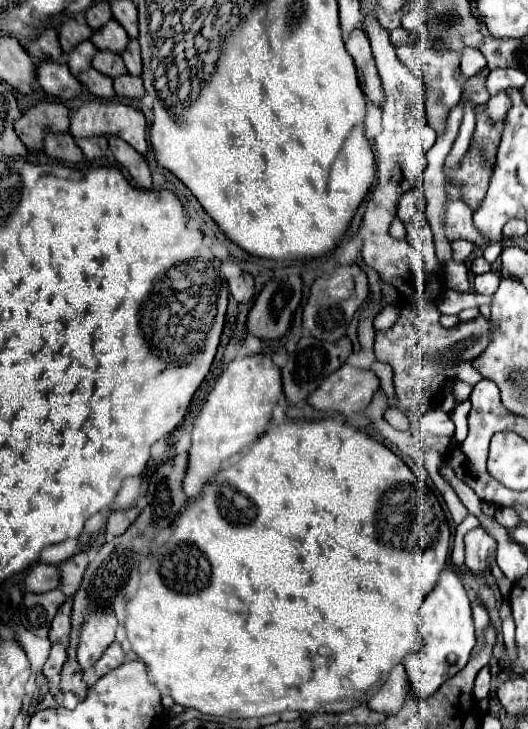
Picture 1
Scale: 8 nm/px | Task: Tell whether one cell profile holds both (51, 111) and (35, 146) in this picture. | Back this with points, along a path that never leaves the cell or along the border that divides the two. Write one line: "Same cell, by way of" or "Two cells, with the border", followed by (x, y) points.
Same cell, by way of (39, 127)

